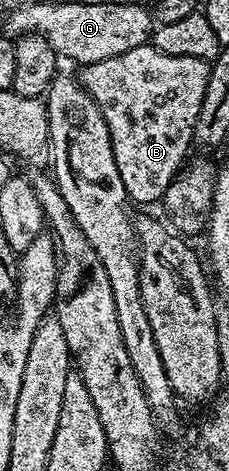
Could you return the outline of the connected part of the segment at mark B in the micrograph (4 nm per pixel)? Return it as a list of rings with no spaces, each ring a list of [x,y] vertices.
[[[152,44],[81,67],[82,87],[96,100],[108,124],[116,168],[131,203],[161,203],[166,189],[187,161],[210,67],[211,63],[192,56],[168,56]]]

